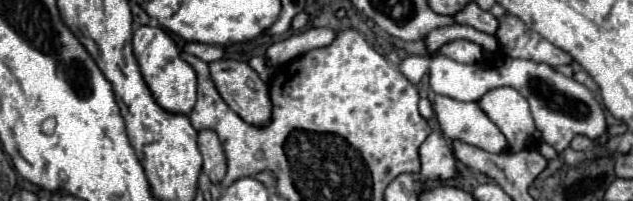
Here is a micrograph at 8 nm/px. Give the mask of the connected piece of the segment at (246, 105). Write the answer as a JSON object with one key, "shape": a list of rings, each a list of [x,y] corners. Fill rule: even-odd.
{"shape":[[[218,59],[218,61],[210,63],[210,77],[212,77],[220,97],[246,123],[250,123],[250,125],[268,125],[270,123],[272,103],[270,103],[268,85],[258,77],[258,73],[254,73],[254,69],[250,69],[250,65],[246,65],[244,61],[236,61],[236,59]]]}

